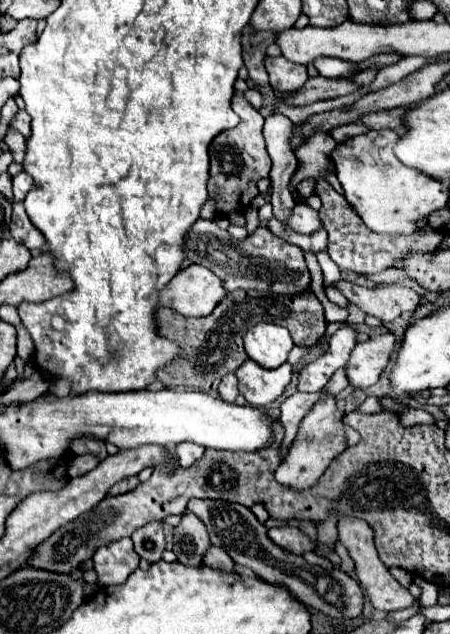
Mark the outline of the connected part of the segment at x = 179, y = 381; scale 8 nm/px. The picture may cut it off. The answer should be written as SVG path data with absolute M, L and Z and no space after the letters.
M240 289L240 291L230 291L224 303L220 303L206 317L186 317L168 307L158 307L156 319L158 319L160 335L174 339L182 345L180 359L160 369L158 379L168 387L198 387L208 391L216 391L224 373L236 371L236 367L240 367L248 359L246 351L240 351L240 341L244 331L254 323L268 321L286 327L292 335L292 341L302 347L316 345L316 341L326 331L322 303L312 291L302 291L298 295L276 295L272 291Z

